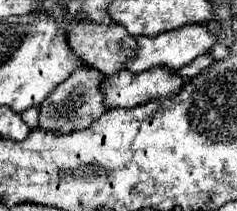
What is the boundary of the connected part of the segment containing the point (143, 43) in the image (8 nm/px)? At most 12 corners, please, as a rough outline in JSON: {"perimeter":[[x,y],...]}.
{"perimeter":[[185,25],[157,37],[135,37],[125,63],[177,71],[217,41],[213,25]]}

